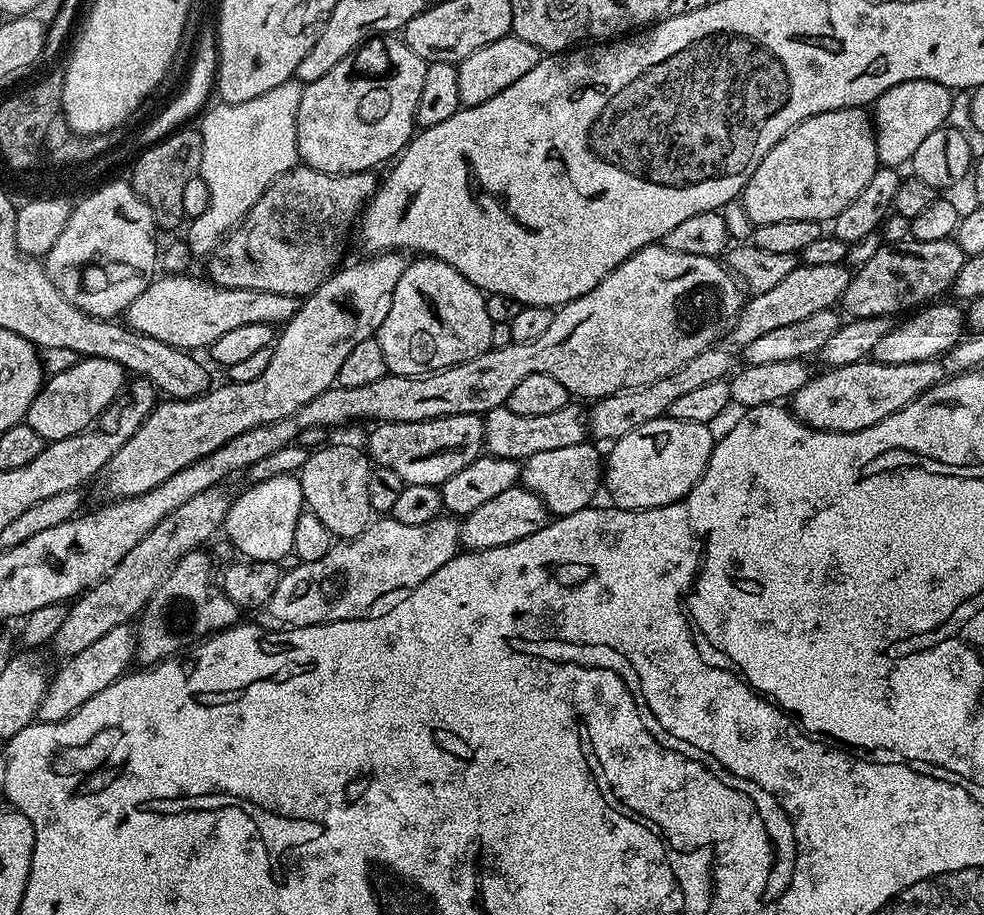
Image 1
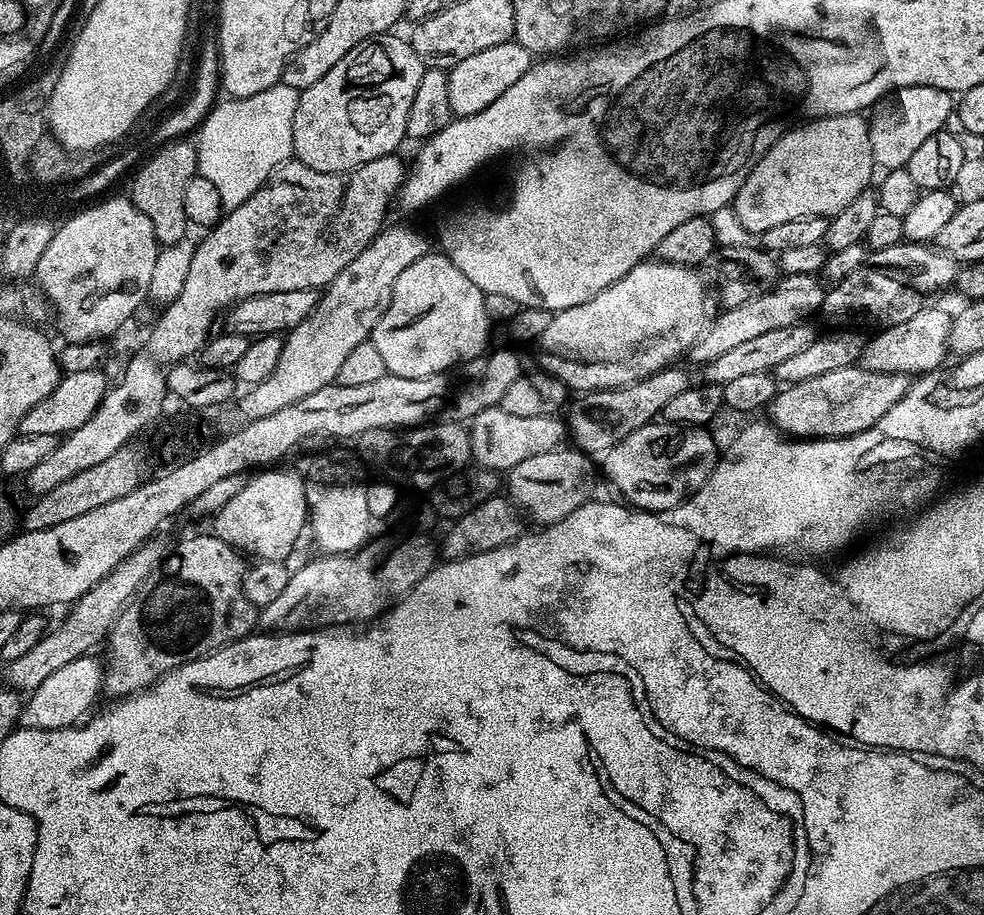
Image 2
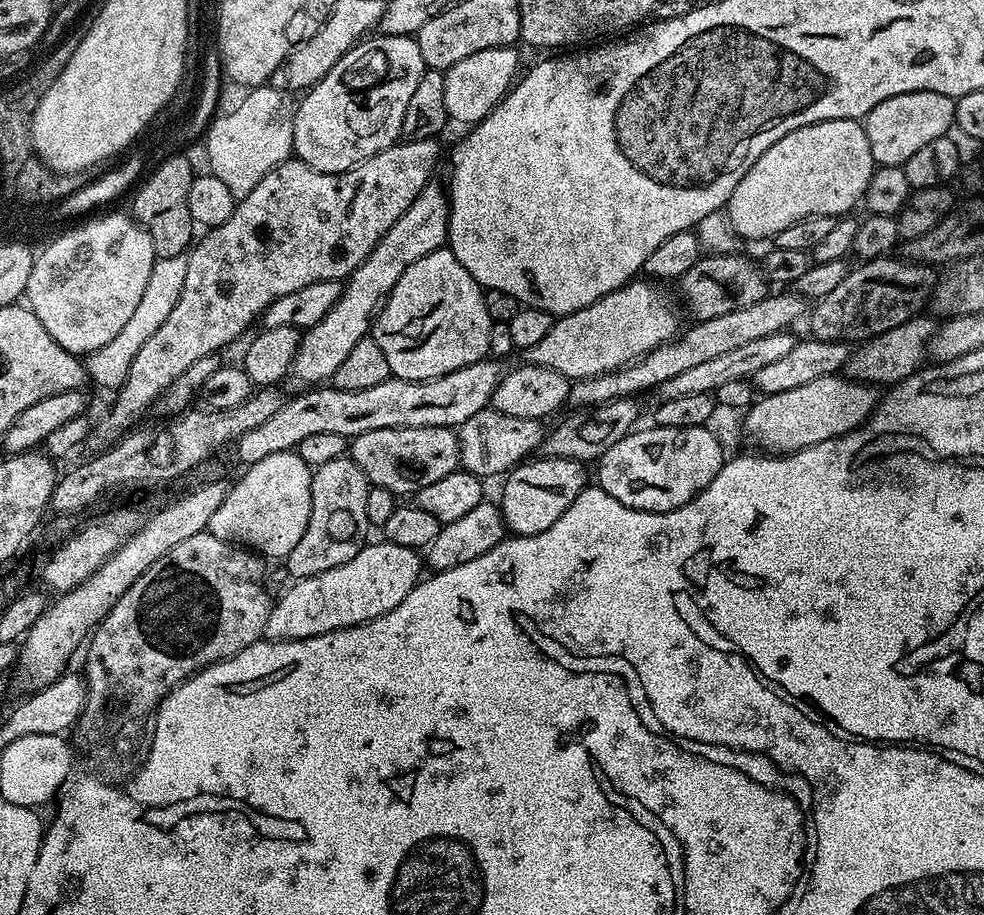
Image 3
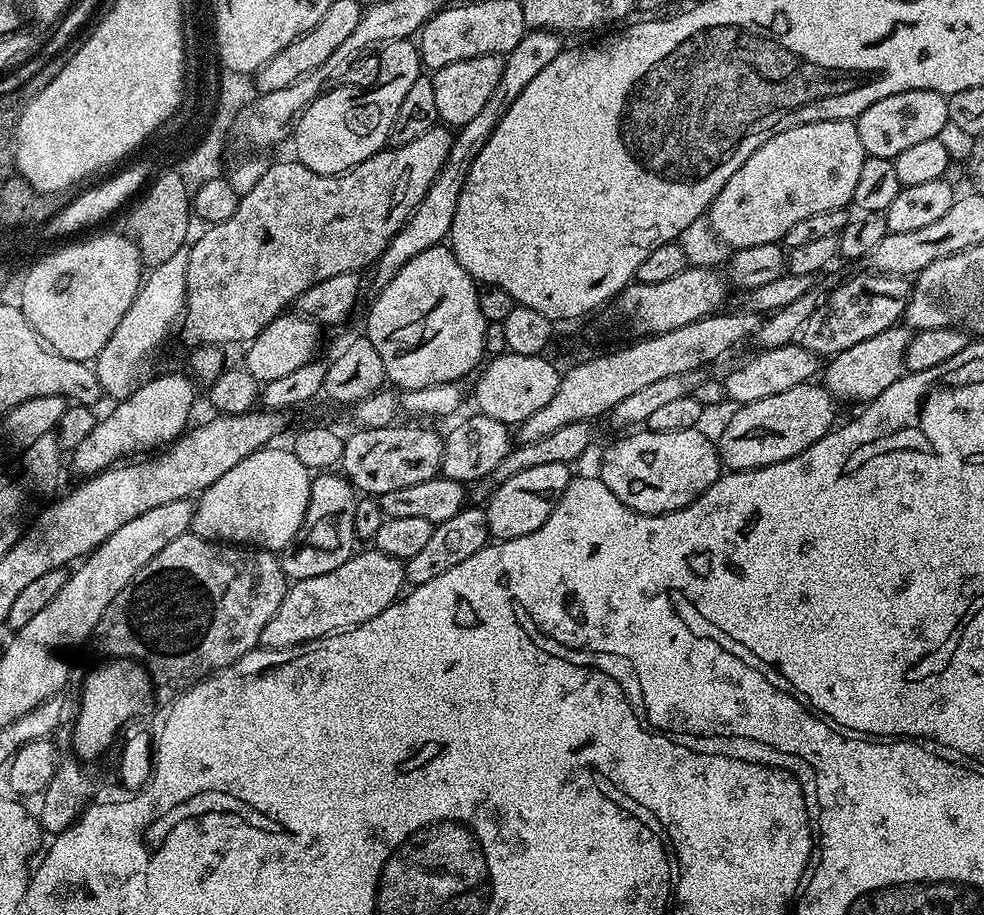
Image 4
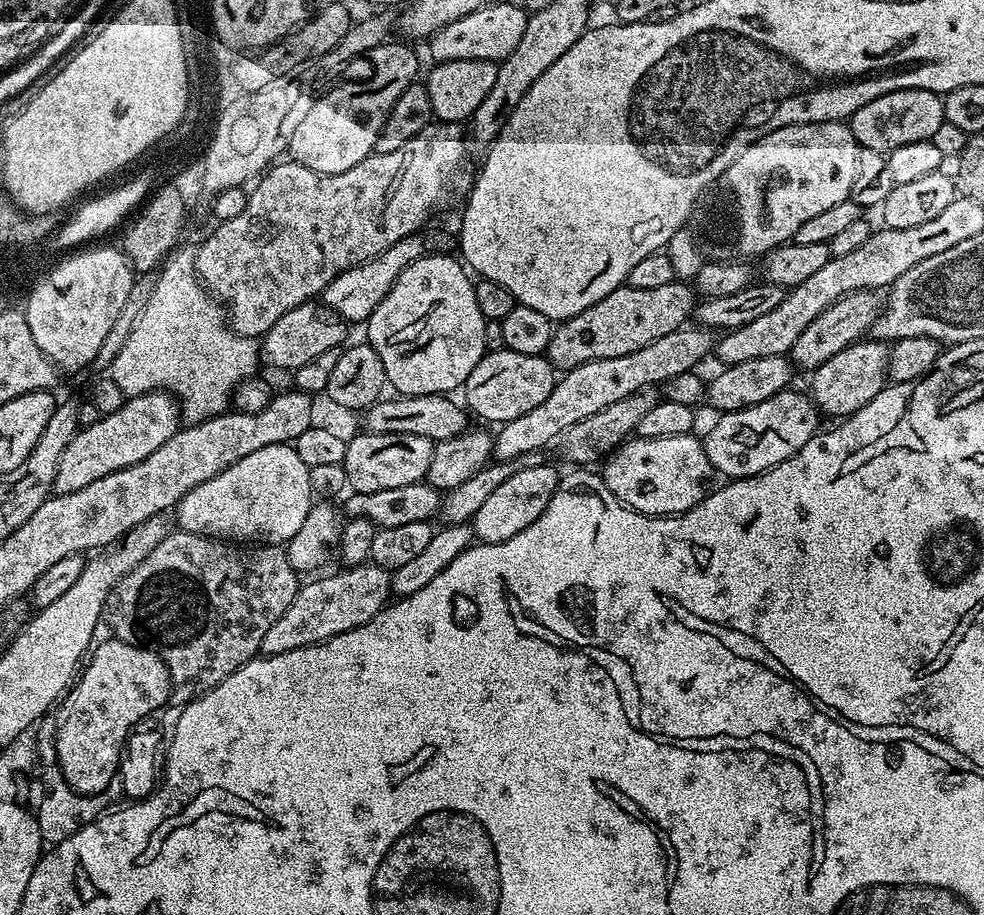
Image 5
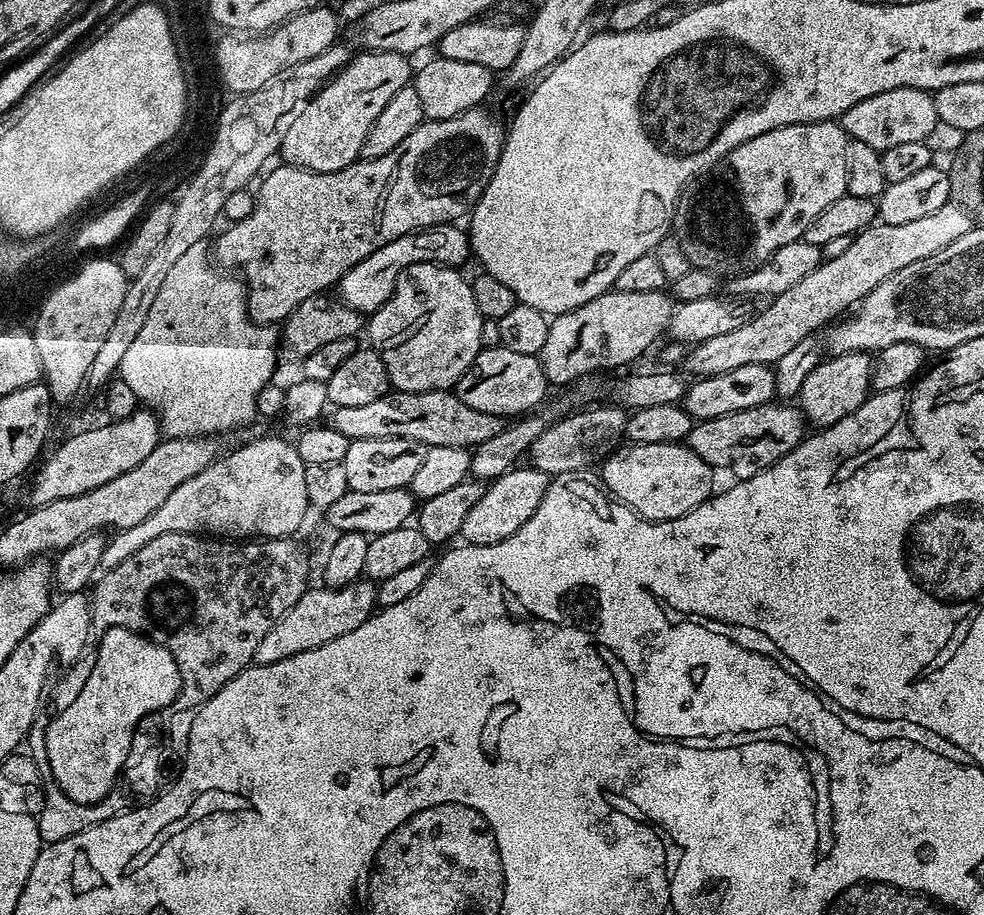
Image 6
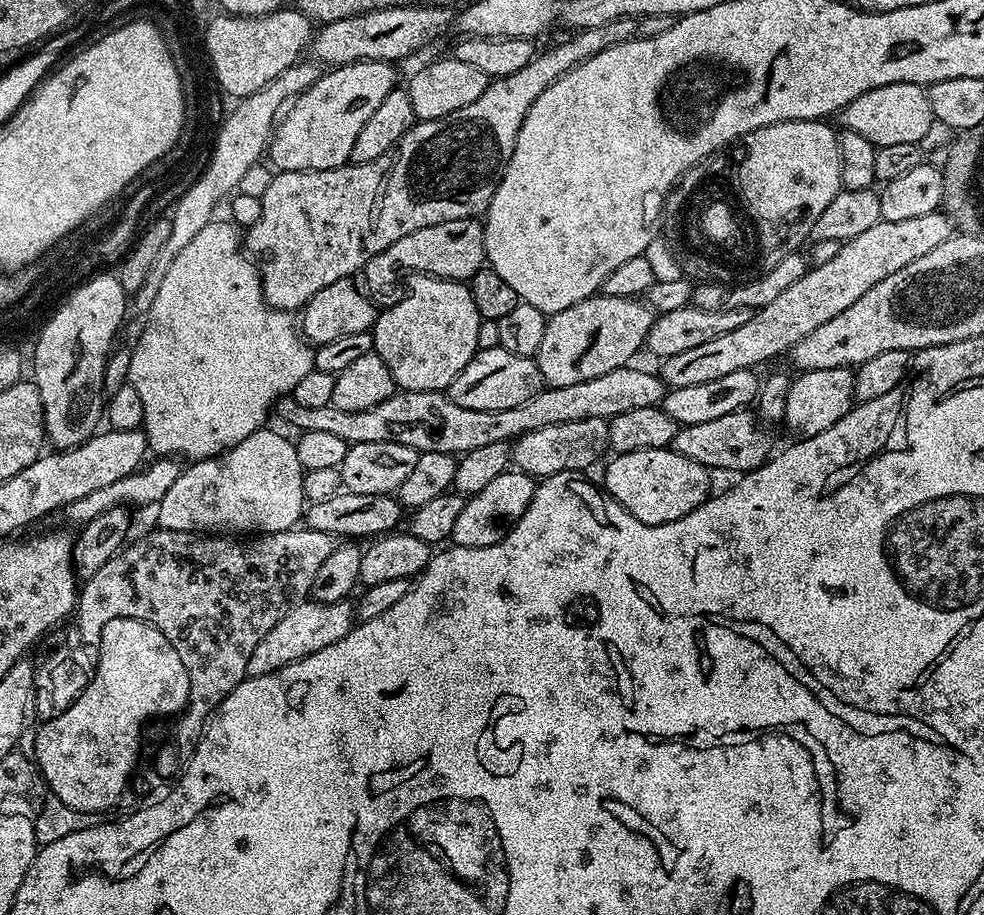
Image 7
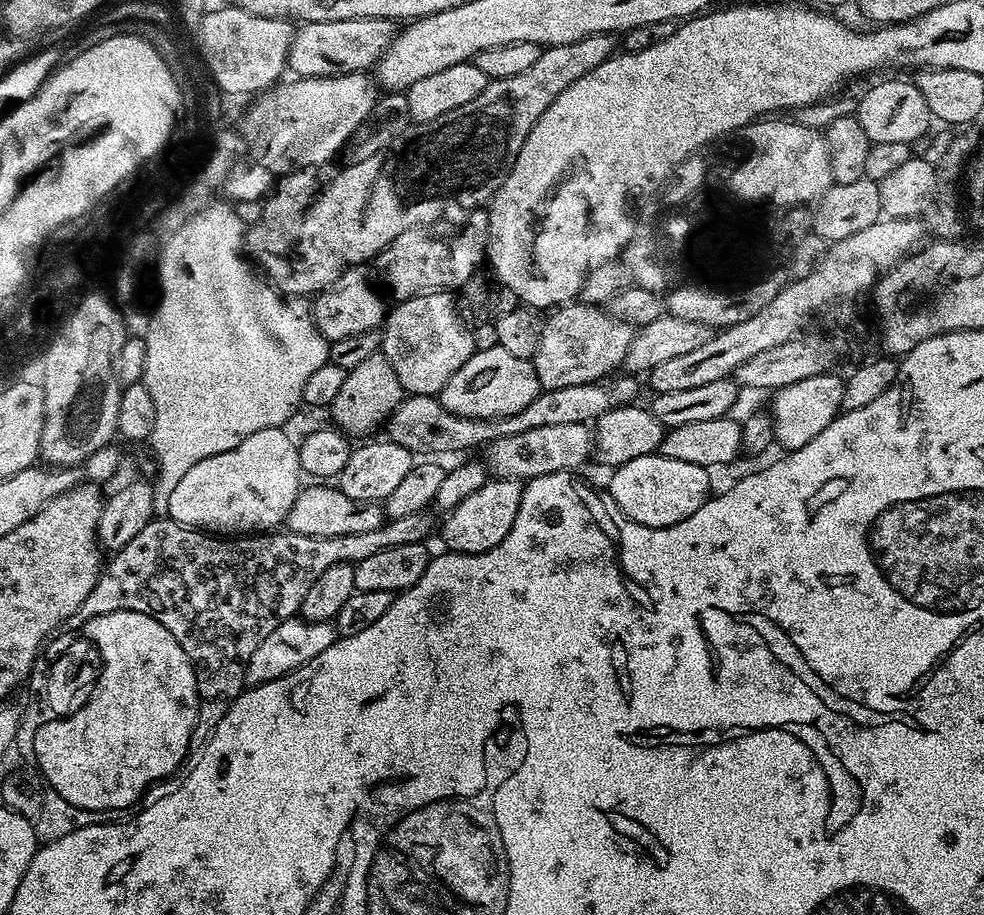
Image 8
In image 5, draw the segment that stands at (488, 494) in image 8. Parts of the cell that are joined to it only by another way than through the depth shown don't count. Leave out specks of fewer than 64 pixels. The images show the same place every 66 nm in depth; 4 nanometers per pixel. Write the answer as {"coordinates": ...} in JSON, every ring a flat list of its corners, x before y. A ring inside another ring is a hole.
{"coordinates":[[545,462,530,470,518,470,518,474,513,474,507,482,502,482,502,486,498,486,498,490,494,490,494,494,490,494,490,499,470,521,475,539,479,543,497,544,514,538,514,534,526,530,526,526,534,523,542,514,542,510,550,506,550,498,554,498,561,478,561,473,555,472,550,464]]}

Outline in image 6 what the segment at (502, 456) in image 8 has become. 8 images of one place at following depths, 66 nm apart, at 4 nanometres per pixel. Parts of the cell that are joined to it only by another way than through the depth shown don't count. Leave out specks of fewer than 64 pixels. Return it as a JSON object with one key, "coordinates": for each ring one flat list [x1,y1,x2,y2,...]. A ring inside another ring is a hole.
{"coordinates":[[611,406,612,408,592,407,576,410,573,416,561,415,556,423,547,428,538,438,538,442,532,444,531,467,542,470,551,478,567,472,580,474,585,471,584,467,587,464,592,464,595,460,597,462,607,460,616,451,621,441,625,439,624,427,628,421,629,413,619,406]]}

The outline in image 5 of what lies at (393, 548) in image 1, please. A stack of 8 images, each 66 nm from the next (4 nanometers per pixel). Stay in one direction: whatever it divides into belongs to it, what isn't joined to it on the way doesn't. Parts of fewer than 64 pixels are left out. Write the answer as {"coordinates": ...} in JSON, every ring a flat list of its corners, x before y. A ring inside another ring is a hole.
{"coordinates":[[365,562,344,571,348,572,336,572,333,576,324,576,321,580,310,581,309,584,308,581,301,583,286,614,282,614,282,618,278,618,278,622,274,622,270,630,266,630,260,652,266,656,286,654,290,650,321,644,323,640,346,630,354,630,373,620,390,600,392,578,389,569]]}

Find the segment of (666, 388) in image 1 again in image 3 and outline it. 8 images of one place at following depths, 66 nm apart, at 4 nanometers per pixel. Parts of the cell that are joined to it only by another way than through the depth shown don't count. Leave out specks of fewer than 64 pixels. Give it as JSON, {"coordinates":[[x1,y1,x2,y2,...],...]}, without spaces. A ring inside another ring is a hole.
{"coordinates":[[622,396,589,408,573,407,569,416,562,417,553,428,545,431,544,440,538,449,539,455,581,462,599,461,600,456,606,454,610,446,614,446,614,442,618,442,637,427,636,419,640,416,640,408,635,402,631,396]]}

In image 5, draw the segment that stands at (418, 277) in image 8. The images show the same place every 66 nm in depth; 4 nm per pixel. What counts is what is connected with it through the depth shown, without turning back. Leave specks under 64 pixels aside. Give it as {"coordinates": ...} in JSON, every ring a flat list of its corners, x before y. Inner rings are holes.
{"coordinates":[[428,231,413,232,412,235,394,242,394,246,390,246,390,250,378,254,373,260,367,260,365,264,359,264,338,274,338,278,334,278,334,282,330,282,330,286,324,288,322,293,324,307,332,312,337,312,349,325,363,325,374,314,378,302,382,302,382,298,386,298,386,294,390,294,394,282,398,282,398,274,402,274,402,270,406,270,408,264,414,263,419,256,448,254,453,251,453,233,451,236,448,232]]}

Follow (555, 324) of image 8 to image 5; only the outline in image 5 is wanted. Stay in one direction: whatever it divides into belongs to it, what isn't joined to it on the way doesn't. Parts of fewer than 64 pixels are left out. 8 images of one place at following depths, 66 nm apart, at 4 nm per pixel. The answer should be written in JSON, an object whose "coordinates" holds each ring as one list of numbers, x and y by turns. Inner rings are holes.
{"coordinates":[[673,282,657,286,655,290,634,290,627,286,616,288,594,306,574,314,553,331,546,358,557,370,582,366,582,362,594,362,598,358,622,358,622,354,634,354,666,334,685,327,693,319,698,308,698,296,688,282]]}

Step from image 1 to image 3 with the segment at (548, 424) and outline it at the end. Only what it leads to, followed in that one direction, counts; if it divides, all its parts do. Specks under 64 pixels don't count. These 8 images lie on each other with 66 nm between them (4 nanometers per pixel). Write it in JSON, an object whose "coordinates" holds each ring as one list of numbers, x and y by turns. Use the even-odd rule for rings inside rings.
{"coordinates":[[491,406,486,407,474,414,474,418,466,418,466,422,459,425,460,468,481,478,503,477,539,449,545,431,545,425,539,420,514,418]]}

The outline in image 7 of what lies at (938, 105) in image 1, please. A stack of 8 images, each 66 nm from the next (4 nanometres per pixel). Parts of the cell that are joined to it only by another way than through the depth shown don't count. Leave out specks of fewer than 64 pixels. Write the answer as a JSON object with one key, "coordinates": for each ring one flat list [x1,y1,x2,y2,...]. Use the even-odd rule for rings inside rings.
{"coordinates":[[891,84,878,86,850,102,842,113,843,127,854,134,862,134,877,148,901,142,919,144,922,134,934,119,928,93,919,84]]}

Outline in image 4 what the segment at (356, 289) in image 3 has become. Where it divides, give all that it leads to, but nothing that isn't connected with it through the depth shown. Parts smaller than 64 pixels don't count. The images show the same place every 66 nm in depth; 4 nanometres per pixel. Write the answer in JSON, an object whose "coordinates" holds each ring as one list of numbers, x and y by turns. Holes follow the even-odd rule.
{"coordinates":[[528,30,525,31,522,42,518,42,518,46,514,46,514,50,508,53,504,61,502,78,494,94,490,94,490,102,486,102,486,106,482,106,481,113,471,122,466,122,464,127,455,133,452,149,446,158,443,170,436,175,420,205,415,208,410,219,401,226,398,234,381,254,374,268,377,285,388,284,390,278,394,278,394,274,398,274,398,270,402,270,402,266,406,266,406,262,414,258,414,254,422,254,422,250,430,250,435,244,445,243,449,239,454,214,458,210,458,198,462,194,464,183,468,181,468,171,474,158,482,150,482,146,486,146,490,134,494,134,498,122,502,122,506,110,514,106,518,94,522,94,522,90,526,90,526,86,530,86,530,82,534,82,534,78,538,78,538,74,542,74,542,70,546,70,546,66,550,66,554,58,558,58,562,50,559,38,561,39,552,30]]}

